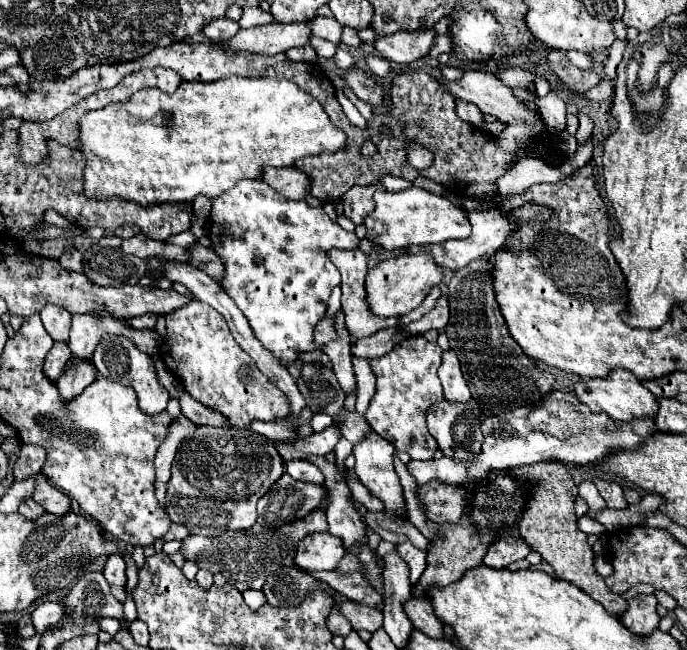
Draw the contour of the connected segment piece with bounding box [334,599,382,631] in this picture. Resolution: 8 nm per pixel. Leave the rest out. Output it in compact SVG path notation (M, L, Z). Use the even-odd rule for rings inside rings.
M334 601L338 605L338 609L342 609L342 615L346 619L350 619L350 623L354 625L354 631L360 631L360 629L368 629L368 631L376 631L380 625L382 625L382 611L380 609L372 609L372 607L366 607L366 605L360 605L356 601Z

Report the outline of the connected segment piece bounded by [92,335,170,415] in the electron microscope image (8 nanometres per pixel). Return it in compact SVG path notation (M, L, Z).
M106 335L102 337L102 343L98 343L94 355L92 355L92 363L98 369L98 373L102 373L102 377L108 377L112 381L130 385L136 395L138 395L138 405L144 413L160 413L166 409L166 403L170 399L170 393L160 385L158 375L156 375L156 365L154 359L140 351L132 339L128 337L118 337L118 335Z

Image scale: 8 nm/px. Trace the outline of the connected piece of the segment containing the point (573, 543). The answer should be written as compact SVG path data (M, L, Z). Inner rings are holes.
M540 461L534 465L522 465L508 469L510 477L518 477L528 489L526 497L526 509L522 511L522 517L518 517L518 531L522 539L542 555L544 561L548 561L554 567L554 573L558 579L574 583L578 589L588 593L594 601L602 603L604 609L610 615L622 615L626 611L626 599L620 595L614 595L604 579L594 571L594 551L586 543L586 535L576 527L576 513L574 513L574 499L578 495L578 487L570 475L570 465L566 463L550 463Z

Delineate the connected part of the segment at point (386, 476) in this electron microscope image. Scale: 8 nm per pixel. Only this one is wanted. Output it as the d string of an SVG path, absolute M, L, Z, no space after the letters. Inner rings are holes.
M372 433L360 445L354 447L354 457L356 457L356 467L354 469L356 469L356 475L362 481L362 485L374 497L378 497L384 503L384 513L394 517L394 519L406 521L406 497L404 497L404 489L400 485L400 479L394 471L392 455L394 455L394 447L388 441L384 441L380 435Z

